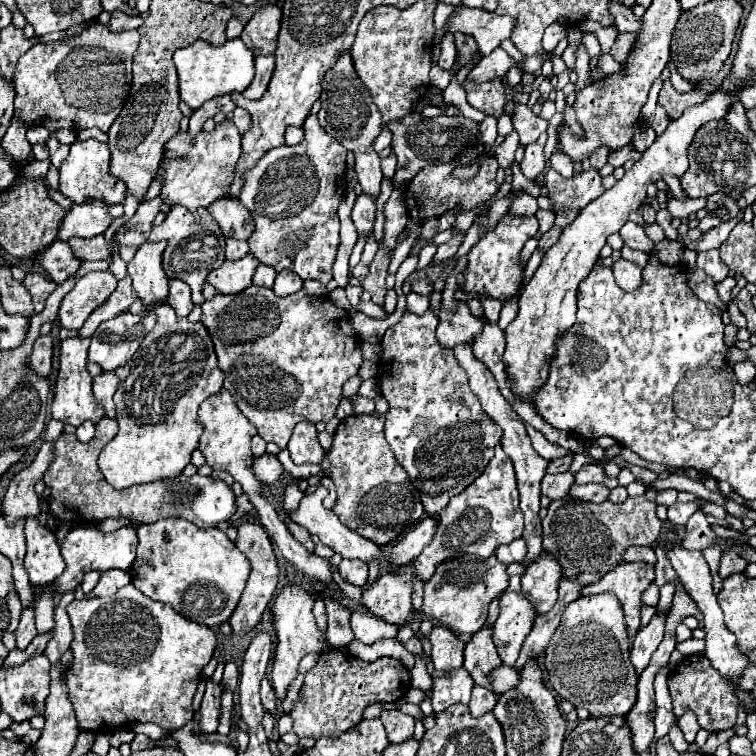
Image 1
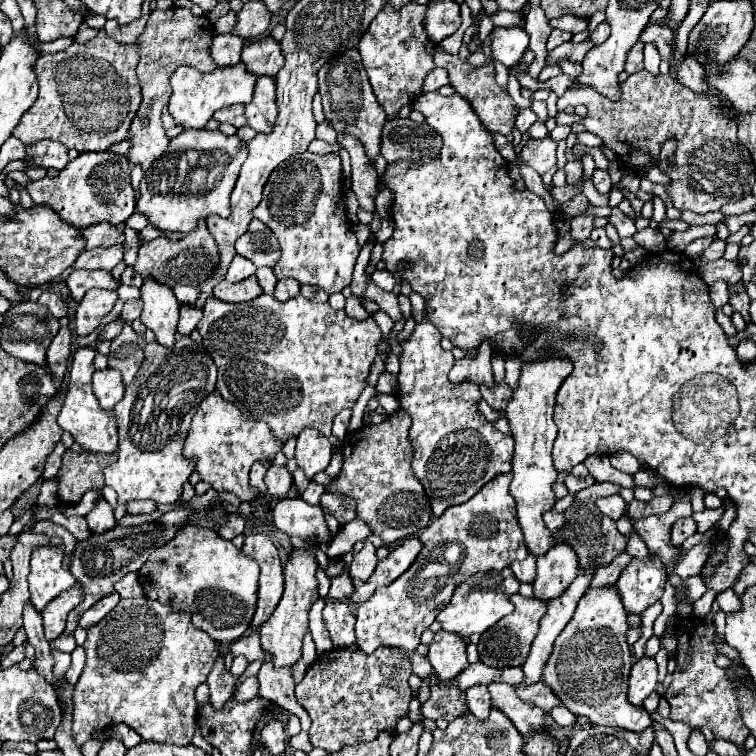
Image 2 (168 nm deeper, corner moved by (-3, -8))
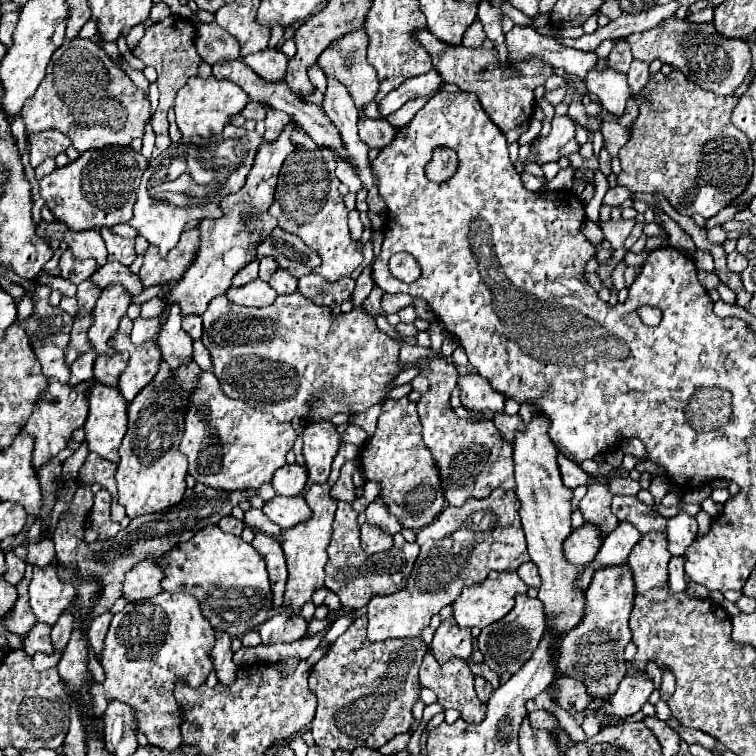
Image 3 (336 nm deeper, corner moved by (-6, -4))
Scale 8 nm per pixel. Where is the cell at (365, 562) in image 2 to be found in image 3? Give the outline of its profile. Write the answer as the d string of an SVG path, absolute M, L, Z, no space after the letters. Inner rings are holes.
M370 522L362 524L362 548L366 554L378 554L392 548L392 536Z

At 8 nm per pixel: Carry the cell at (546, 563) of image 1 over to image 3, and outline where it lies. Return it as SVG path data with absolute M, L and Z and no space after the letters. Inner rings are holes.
M584 522L580 528L576 528L568 540L564 542L564 556L572 564L590 564L602 546L602 532L594 528L594 524Z

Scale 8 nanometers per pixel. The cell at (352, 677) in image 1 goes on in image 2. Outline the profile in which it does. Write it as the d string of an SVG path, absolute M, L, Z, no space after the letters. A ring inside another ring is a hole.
M351 646L321 654L309 666L299 688L295 688L299 704L311 718L311 744L337 752L347 744L373 740L379 730L393 730L395 722L407 714L413 696L407 686L409 674L409 658L395 648L379 648L373 654L365 654L357 646Z

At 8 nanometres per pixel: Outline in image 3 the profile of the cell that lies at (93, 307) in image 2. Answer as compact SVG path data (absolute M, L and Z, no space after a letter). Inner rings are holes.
M110 284L102 290L96 306L94 306L94 324L90 326L90 342L96 352L102 354L108 350L110 336L118 330L120 320L126 316L128 306L132 304L132 294L128 294L120 284Z

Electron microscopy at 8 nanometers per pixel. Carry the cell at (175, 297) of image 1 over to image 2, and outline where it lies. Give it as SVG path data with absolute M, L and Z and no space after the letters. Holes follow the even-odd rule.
M181 304L181 318L179 318L179 328L177 330L181 334L191 334L197 328L201 316L203 316L203 312L199 308L195 308L191 304Z

